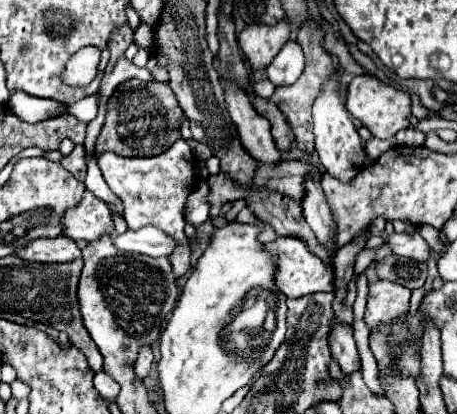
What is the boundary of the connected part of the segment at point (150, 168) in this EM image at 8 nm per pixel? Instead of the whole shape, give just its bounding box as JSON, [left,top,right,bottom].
[97,139,197,279]

